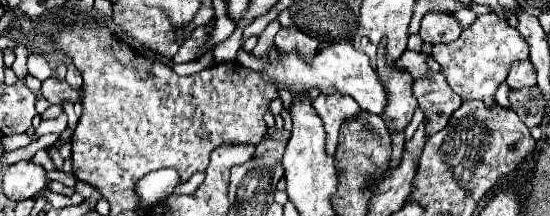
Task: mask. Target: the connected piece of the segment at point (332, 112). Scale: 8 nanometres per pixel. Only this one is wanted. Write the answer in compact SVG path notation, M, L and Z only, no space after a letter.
M335 92L333 96L317 96L313 100L313 108L319 114L319 118L325 124L327 132L327 154L333 156L337 150L337 140L339 140L339 126L345 118L355 116L361 112L361 108L355 104L351 96L341 96Z

